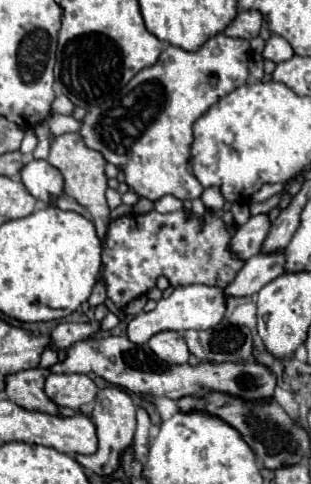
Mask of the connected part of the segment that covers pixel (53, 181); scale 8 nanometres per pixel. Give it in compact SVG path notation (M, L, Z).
M29 161L21 171L21 181L27 191L45 203L55 203L63 197L63 175L47 161Z

